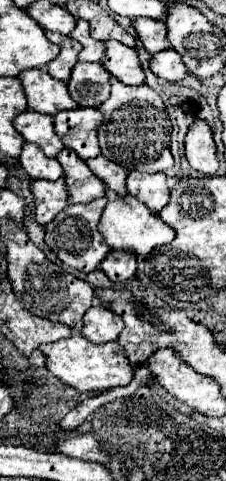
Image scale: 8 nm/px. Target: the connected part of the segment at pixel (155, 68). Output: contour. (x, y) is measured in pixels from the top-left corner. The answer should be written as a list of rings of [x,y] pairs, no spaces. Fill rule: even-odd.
[[[173,50],[159,52],[159,54],[151,56],[149,68],[151,68],[151,72],[157,72],[157,76],[161,74],[163,80],[179,82],[179,80],[185,78],[187,68],[183,66],[183,62],[181,62],[181,58],[177,54],[169,54],[169,52],[173,52]]]

